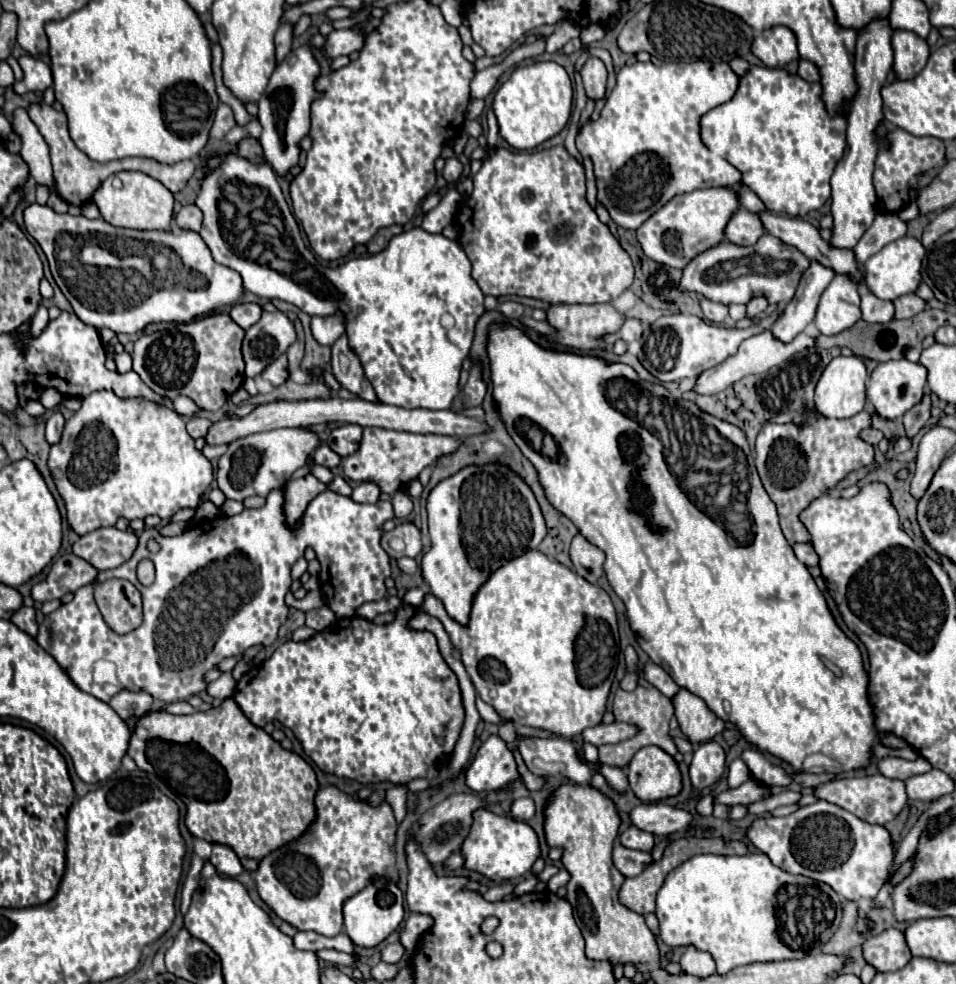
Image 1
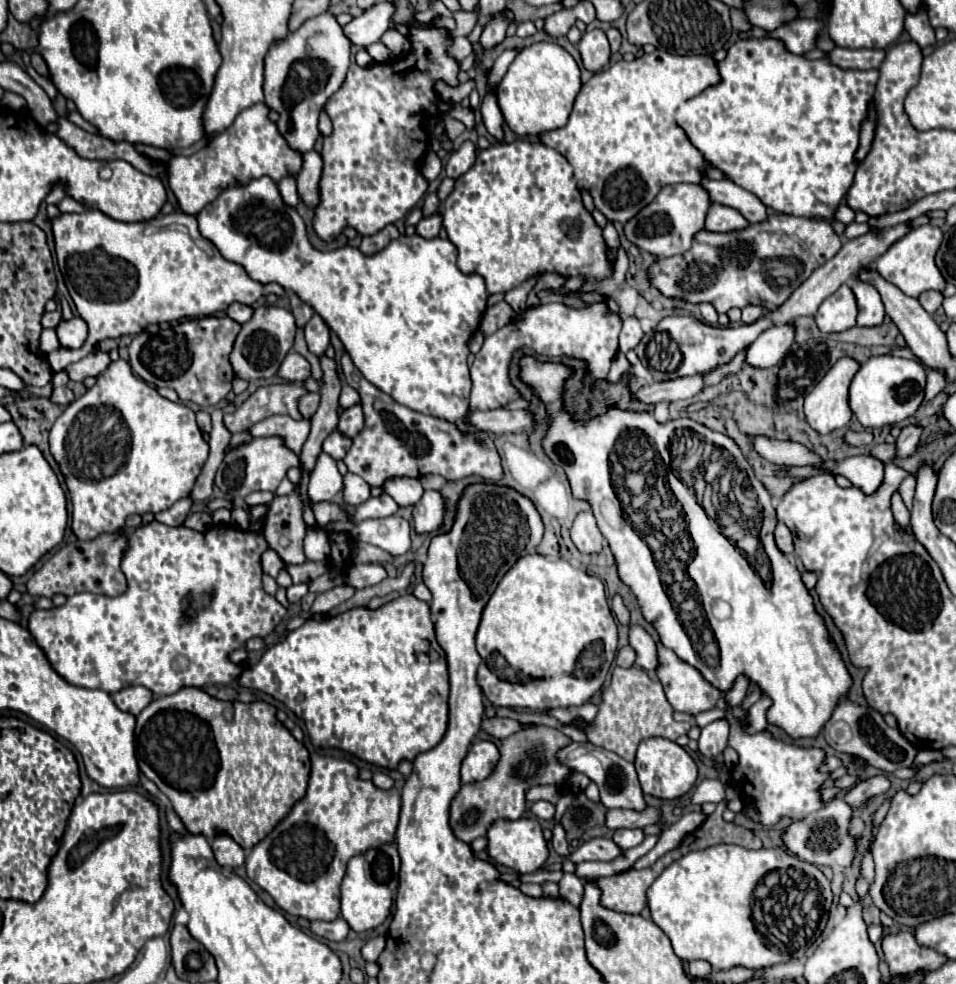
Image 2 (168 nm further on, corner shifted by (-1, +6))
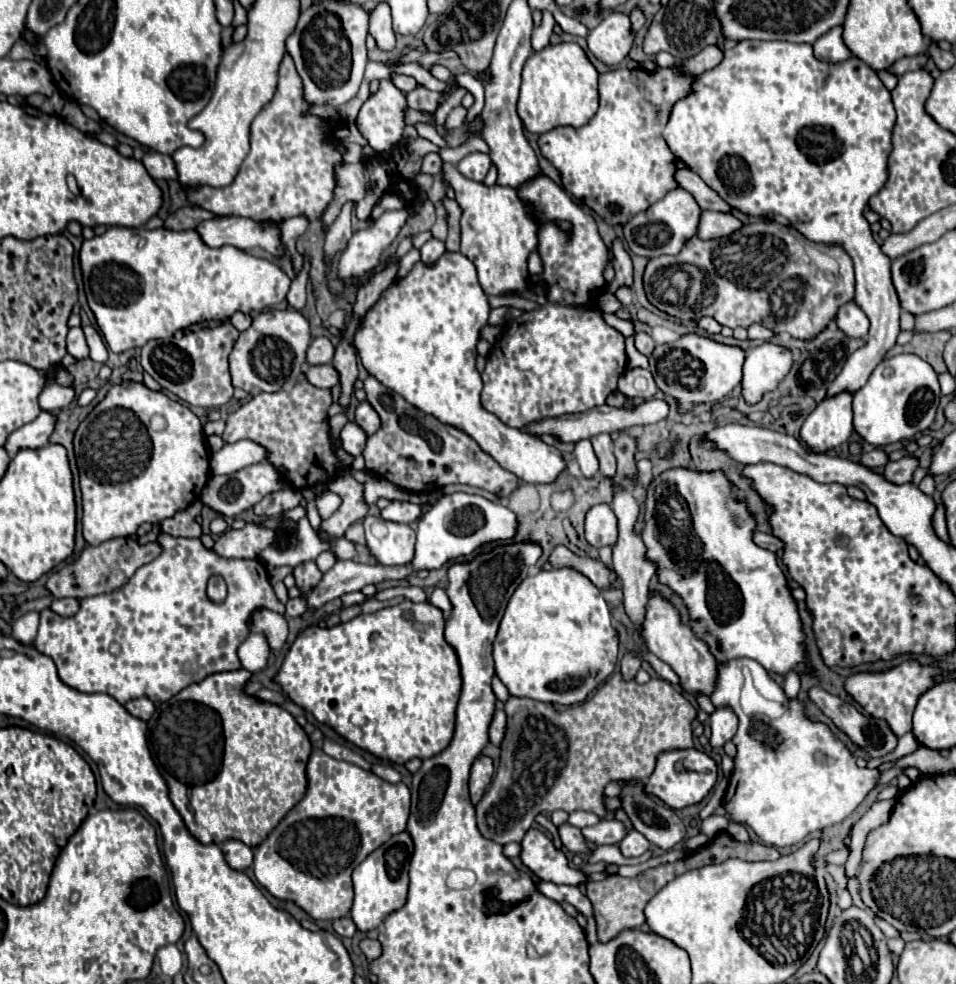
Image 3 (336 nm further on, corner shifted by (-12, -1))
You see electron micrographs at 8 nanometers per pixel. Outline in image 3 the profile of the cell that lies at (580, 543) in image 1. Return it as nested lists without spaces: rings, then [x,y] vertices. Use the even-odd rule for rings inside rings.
[[[596,504],[586,514],[586,540],[594,546],[612,546],[618,538],[616,516],[610,504]]]

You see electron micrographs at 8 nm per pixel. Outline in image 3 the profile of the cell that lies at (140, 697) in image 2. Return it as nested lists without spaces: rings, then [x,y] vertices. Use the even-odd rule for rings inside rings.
[[[138,698],[138,700],[128,702],[128,704],[126,704],[126,710],[128,710],[132,716],[140,718],[140,720],[148,720],[148,718],[152,716],[152,712],[154,712],[154,704],[152,704],[148,698]]]

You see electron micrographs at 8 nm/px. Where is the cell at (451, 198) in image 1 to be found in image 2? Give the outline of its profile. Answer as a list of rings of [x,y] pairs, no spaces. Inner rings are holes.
[[[433,213],[429,217],[423,217],[419,223],[417,223],[417,235],[421,237],[437,237],[439,235],[439,229],[441,229],[441,215],[439,213]]]

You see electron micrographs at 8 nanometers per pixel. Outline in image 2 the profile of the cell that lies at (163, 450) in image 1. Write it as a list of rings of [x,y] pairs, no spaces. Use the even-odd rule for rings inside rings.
[[[125,359],[113,361],[103,373],[97,375],[95,385],[83,397],[75,399],[61,413],[61,417],[55,421],[55,425],[53,425],[51,433],[49,433],[49,447],[51,447],[51,455],[55,457],[55,461],[59,461],[59,469],[63,473],[63,477],[65,477],[65,485],[69,489],[69,497],[71,497],[71,503],[73,503],[73,533],[81,541],[99,537],[103,533],[115,533],[115,531],[119,531],[125,525],[127,515],[133,515],[133,513],[137,513],[137,515],[143,515],[143,513],[159,513],[159,511],[169,509],[175,501],[189,497],[191,491],[193,491],[193,485],[195,485],[195,481],[197,481],[197,477],[199,477],[199,473],[201,473],[201,469],[203,469],[203,465],[207,461],[207,453],[209,453],[209,445],[203,441],[201,431],[199,431],[199,427],[195,423],[195,413],[189,407],[181,405],[181,403],[173,403],[173,401],[161,397],[155,387],[151,387],[145,381],[141,381],[133,373],[131,365]]]

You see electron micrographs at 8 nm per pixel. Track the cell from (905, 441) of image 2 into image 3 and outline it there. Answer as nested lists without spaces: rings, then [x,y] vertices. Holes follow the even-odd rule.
[[[906,456],[896,462],[888,462],[884,468],[884,478],[892,484],[906,484],[912,480],[914,470],[918,468],[918,460],[912,456]]]

